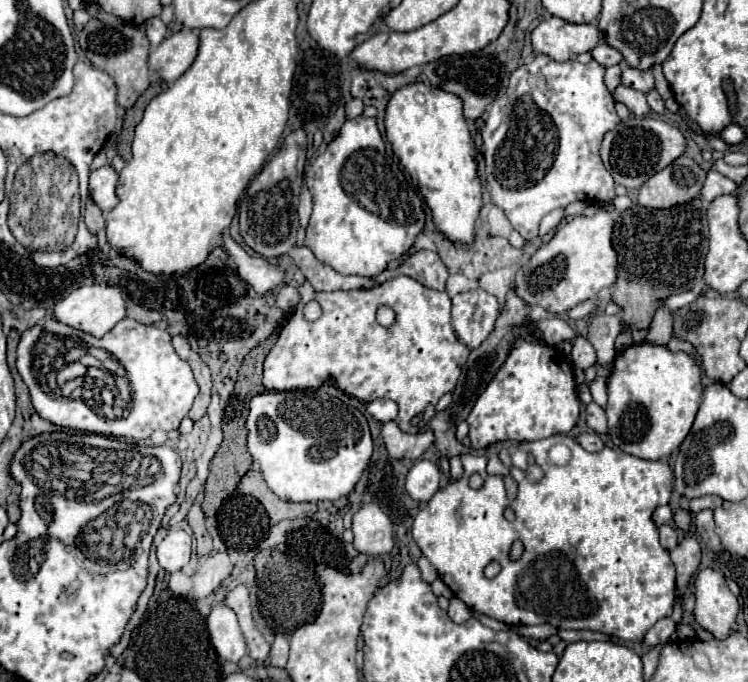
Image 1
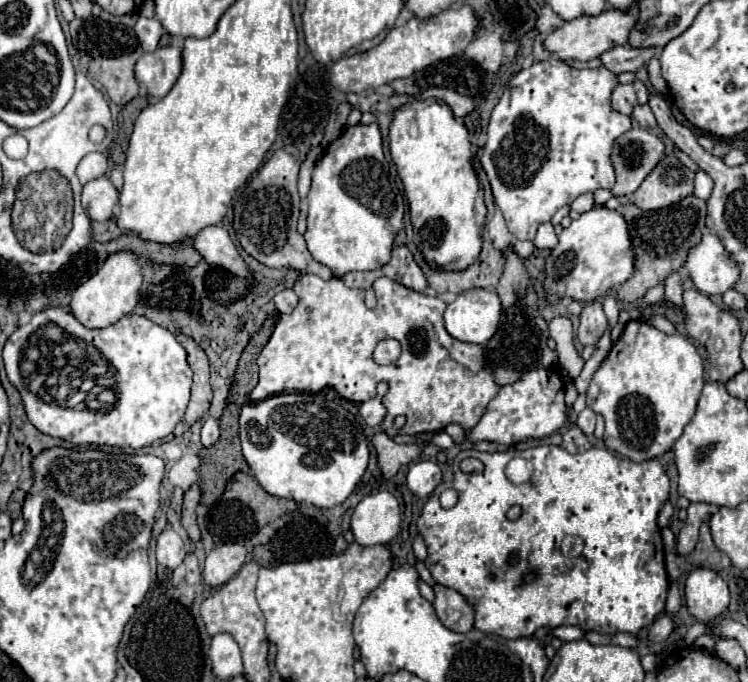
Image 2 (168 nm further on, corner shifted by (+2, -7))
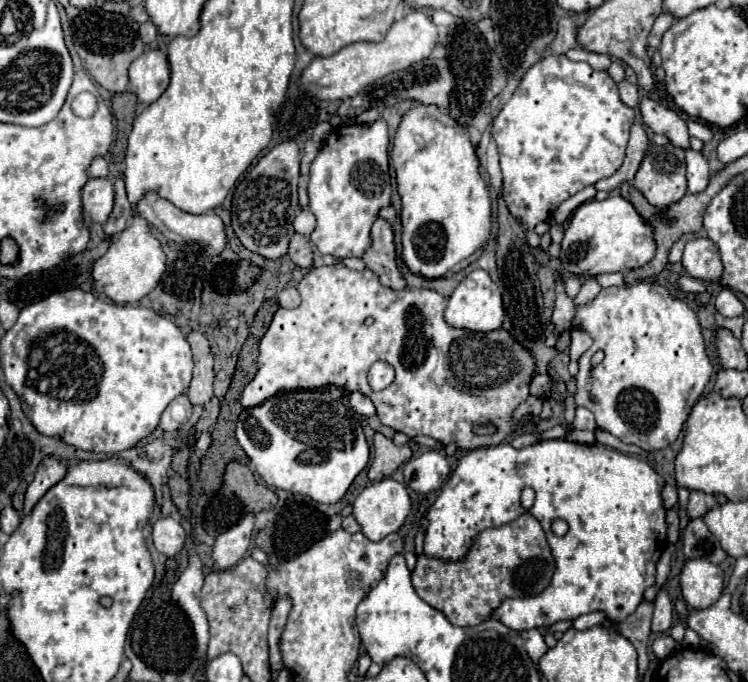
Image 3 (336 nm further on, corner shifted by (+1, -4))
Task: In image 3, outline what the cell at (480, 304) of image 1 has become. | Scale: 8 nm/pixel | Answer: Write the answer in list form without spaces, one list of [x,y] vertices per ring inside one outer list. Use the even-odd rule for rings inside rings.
[[[476,269],[460,281],[456,291],[448,299],[444,317],[446,317],[448,325],[458,327],[458,329],[470,329],[470,331],[478,331],[478,333],[496,331],[496,329],[500,329],[500,325],[504,321],[504,305],[502,305],[500,289],[492,283],[492,279],[486,271]]]

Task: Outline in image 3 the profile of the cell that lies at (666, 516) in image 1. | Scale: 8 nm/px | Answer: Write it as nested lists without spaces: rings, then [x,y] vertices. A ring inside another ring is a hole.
[[[666,485],[666,487],[664,487],[664,491],[662,491],[662,499],[664,499],[664,507],[666,507],[666,509],[676,507],[676,503],[678,503],[678,493],[676,493],[676,487]]]

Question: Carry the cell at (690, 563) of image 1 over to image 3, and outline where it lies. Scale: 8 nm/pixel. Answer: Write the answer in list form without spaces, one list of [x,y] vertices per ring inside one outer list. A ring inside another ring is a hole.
[[[692,491],[690,493],[690,503],[688,503],[688,509],[686,511],[688,511],[688,517],[690,519],[698,519],[698,517],[704,517],[716,505],[718,505],[718,497],[716,495]]]

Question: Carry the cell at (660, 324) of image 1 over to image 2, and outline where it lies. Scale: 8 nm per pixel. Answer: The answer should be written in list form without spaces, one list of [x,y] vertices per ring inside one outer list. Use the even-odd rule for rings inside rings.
[[[671,272],[671,276],[665,280],[665,300],[669,300],[673,306],[683,306],[681,302],[681,294],[683,294],[683,282],[681,282],[681,274],[679,272]]]

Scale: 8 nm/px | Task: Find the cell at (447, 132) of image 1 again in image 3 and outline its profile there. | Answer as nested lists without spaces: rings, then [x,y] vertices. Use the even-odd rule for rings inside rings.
[[[414,105],[412,109],[408,109],[400,121],[400,127],[396,131],[396,137],[394,137],[394,147],[390,151],[390,161],[396,169],[396,181],[398,181],[398,193],[402,197],[402,259],[404,263],[408,265],[408,269],[416,275],[422,275],[422,277],[448,277],[452,273],[458,273],[460,269],[468,267],[470,263],[474,263],[480,253],[482,253],[482,247],[490,235],[490,215],[492,215],[492,209],[490,209],[490,191],[488,191],[488,185],[486,181],[482,179],[480,175],[480,163],[478,163],[478,157],[474,153],[474,147],[470,143],[470,133],[466,127],[462,127],[458,121],[454,121],[450,115],[444,115],[440,113],[440,109],[436,105]]]

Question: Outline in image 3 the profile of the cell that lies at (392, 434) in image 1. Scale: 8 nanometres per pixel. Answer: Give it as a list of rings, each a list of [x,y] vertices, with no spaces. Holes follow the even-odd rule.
[[[382,433],[374,435],[374,463],[368,471],[368,477],[372,481],[382,481],[390,477],[402,463],[406,463],[412,457],[410,445],[394,445],[392,439],[386,439]]]

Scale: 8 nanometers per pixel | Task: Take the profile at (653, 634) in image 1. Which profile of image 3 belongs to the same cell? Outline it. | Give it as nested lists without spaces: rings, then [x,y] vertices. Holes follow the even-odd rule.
[[[658,591],[654,599],[654,617],[652,617],[652,631],[654,633],[668,633],[674,621],[674,609],[666,591]]]

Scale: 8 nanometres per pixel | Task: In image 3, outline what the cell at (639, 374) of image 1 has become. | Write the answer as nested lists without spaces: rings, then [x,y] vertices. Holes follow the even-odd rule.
[[[638,281],[634,285],[602,289],[596,301],[586,307],[576,307],[574,327],[582,327],[594,339],[590,351],[580,357],[580,371],[576,377],[576,405],[590,409],[596,415],[598,427],[616,435],[624,443],[646,451],[658,451],[672,445],[680,435],[694,401],[702,395],[714,371],[704,349],[702,329],[696,313],[684,301],[670,297],[662,285]],[[598,349],[602,349],[606,357],[594,367],[592,373],[590,359]]]

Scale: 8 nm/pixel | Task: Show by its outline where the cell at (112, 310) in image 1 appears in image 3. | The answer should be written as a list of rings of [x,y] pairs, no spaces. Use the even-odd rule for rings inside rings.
[[[134,217],[130,225],[120,235],[114,237],[106,255],[102,255],[94,263],[92,287],[96,293],[104,295],[110,303],[116,303],[116,305],[138,303],[158,285],[164,273],[164,259],[166,257],[160,247],[160,241],[152,237],[150,225],[142,217]]]

